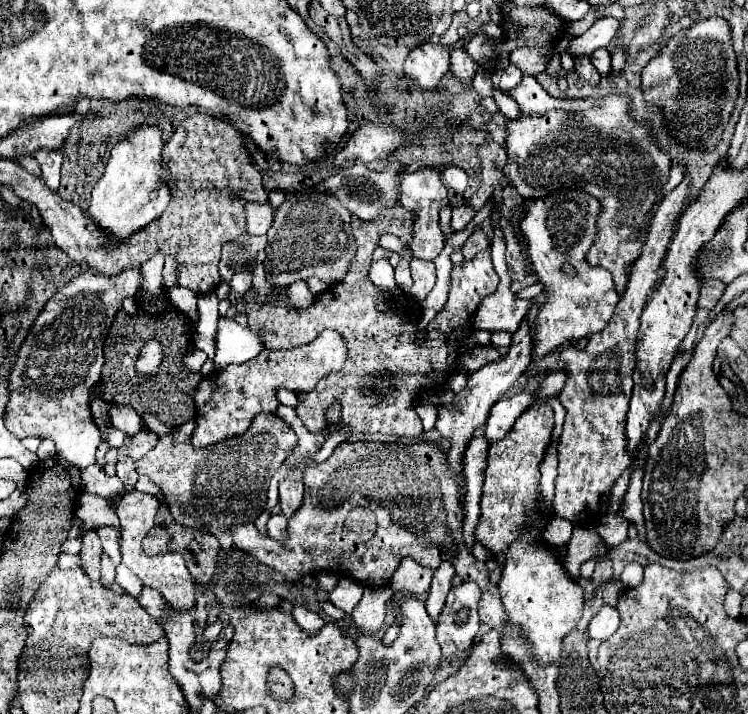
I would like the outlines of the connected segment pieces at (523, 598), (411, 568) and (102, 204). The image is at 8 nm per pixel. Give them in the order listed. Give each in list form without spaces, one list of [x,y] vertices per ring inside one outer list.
[[[524,529],[520,539],[514,541],[506,553],[506,565],[498,587],[510,621],[524,629],[524,635],[528,635],[528,639],[534,643],[534,655],[538,663],[558,665],[560,643],[582,617],[582,587],[566,575],[564,565],[554,559],[546,545],[534,545],[536,539],[532,537],[530,529]]]
[[[404,557],[404,561],[400,561],[400,567],[396,569],[394,577],[392,577],[392,591],[396,595],[402,593],[412,593],[412,595],[424,595],[430,589],[430,581],[432,581],[432,569],[430,567],[422,567],[416,561],[412,561],[412,557]]]
[[[138,127],[124,141],[120,141],[110,155],[104,175],[92,189],[90,207],[86,215],[108,235],[110,241],[124,241],[138,233],[148,223],[158,219],[172,199],[172,193],[164,179],[168,169],[160,165],[162,161],[162,131],[158,127]]]

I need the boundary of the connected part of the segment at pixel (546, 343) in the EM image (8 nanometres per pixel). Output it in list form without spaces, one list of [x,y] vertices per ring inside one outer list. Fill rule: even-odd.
[[[558,191],[536,199],[526,209],[522,231],[528,241],[528,255],[532,259],[534,271],[544,285],[544,301],[538,309],[534,325],[536,335],[532,345],[532,363],[526,373],[532,373],[536,363],[542,361],[548,353],[556,351],[560,345],[602,331],[614,313],[616,303],[620,301],[614,291],[612,275],[600,267],[586,265],[586,251],[596,237],[596,219],[600,209],[600,203],[592,195],[572,191]],[[564,263],[574,269],[574,275],[562,271]]]

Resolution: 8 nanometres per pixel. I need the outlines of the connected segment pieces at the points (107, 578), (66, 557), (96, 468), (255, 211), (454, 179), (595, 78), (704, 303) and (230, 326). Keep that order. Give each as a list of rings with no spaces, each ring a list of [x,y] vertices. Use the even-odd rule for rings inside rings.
[[[102,551],[100,563],[102,563],[102,583],[104,583],[104,587],[110,587],[110,583],[114,581],[114,565],[112,565],[112,561],[104,555],[104,551]]]
[[[60,552],[57,567],[66,570],[66,569],[75,569],[81,566],[81,560],[78,555],[67,554]]]
[[[90,465],[82,471],[82,491],[86,493],[94,493],[94,495],[100,495],[100,497],[106,497],[106,499],[116,499],[116,497],[122,497],[128,489],[124,485],[120,485],[120,479],[114,475],[106,475],[102,471],[100,465]]]
[[[248,203],[246,205],[246,219],[248,219],[248,233],[250,235],[266,235],[266,231],[272,225],[274,209],[264,203]]]
[[[454,165],[448,167],[448,175],[442,175],[442,179],[444,179],[444,185],[452,187],[458,193],[464,193],[466,187],[468,187],[468,175]]]
[[[582,55],[582,57],[576,57],[574,59],[574,69],[576,69],[576,73],[588,83],[588,85],[596,85],[598,81],[600,81],[600,75],[598,75],[598,71],[596,71],[596,67],[592,65],[592,61],[590,61],[590,57],[588,55]]]
[[[716,279],[706,281],[700,289],[698,309],[712,309],[718,303],[718,299],[722,297],[722,293],[724,293],[724,283],[722,281],[716,281]]]
[[[218,319],[218,345],[214,365],[224,367],[230,363],[244,363],[252,357],[258,357],[264,351],[260,329],[240,325],[232,319]]]

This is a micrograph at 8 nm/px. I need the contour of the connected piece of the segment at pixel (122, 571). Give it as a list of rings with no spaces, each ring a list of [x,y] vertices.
[[[118,565],[116,567],[116,583],[126,591],[126,593],[130,593],[130,595],[138,595],[140,593],[140,589],[142,589],[142,581],[132,573],[132,571],[128,571],[128,567],[126,565]]]

